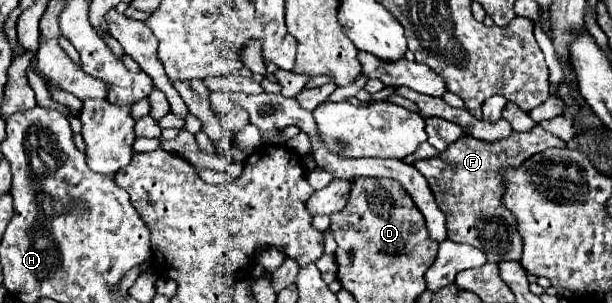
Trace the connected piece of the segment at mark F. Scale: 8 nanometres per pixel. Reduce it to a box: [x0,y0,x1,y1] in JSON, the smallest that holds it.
[415,125,565,263]

